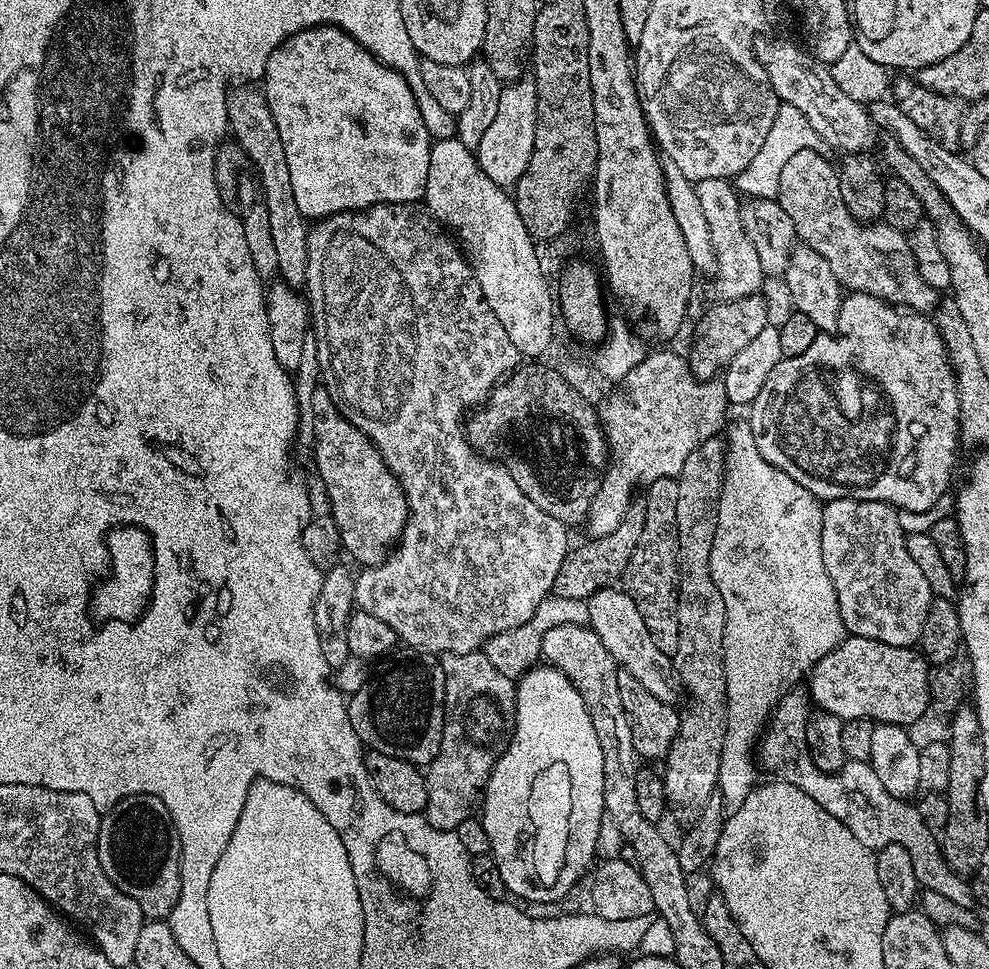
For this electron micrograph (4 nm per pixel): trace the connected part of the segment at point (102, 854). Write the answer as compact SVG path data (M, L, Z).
M134 794L119 800L100 817L96 849L106 878L122 894L130 894L138 902L144 917L167 921L180 897L182 861L180 836L164 803L150 794Z

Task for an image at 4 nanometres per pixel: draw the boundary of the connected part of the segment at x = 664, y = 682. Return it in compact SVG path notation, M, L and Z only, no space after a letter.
M613 586L598 590L589 596L588 624L602 638L602 646L610 650L617 665L623 671L630 673L646 690L658 698L659 701L675 705L682 696L680 677L676 675L676 665L673 657L668 656L658 646L654 646L654 638L650 638L650 630L646 630L646 622L642 622L642 614L638 614L638 606L634 606L634 598L624 591L623 587Z

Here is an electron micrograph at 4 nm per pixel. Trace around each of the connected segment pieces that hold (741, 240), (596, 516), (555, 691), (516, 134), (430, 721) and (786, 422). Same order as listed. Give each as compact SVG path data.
M706 178L695 181L698 202L702 202L702 211L706 223L710 226L710 239L714 244L714 258L716 271L714 281L720 300L737 300L747 296L755 296L761 291L760 287L766 283L762 270L762 262L758 262L758 250L750 243L746 230L742 227L740 214L741 197L738 195L733 181L722 178Z
M649 351L644 360L638 362L638 366L634 366L634 370L630 370L630 374L623 376L613 388L616 389L598 404L600 424L608 440L610 459L588 506L586 529L589 532L587 535L592 538L610 534L621 524L626 510L634 503L632 491L639 484L647 486L658 478L679 476L686 458L690 458L693 450L698 450L698 446L702 446L702 442L711 436L721 435L725 427L724 419L730 411L723 379L699 380L690 370L687 359L676 352Z
M537 666L519 677L516 684L516 718L504 753L496 760L484 788L482 819L498 874L502 874L505 889L511 895L513 892L517 901L558 903L563 896L571 894L580 875L588 867L589 871L597 859L600 823L606 820L602 746L598 746L598 734L594 734L594 722L590 722L582 694L578 694L566 674L554 667Z
M522 78L501 87L497 117L486 130L476 149L476 160L483 173L492 182L507 188L515 187L522 174L528 171L530 155L534 152L534 135L537 130L537 86L535 80Z
M400 651L385 659L377 672L375 669L371 673L362 690L351 693L347 701L350 726L354 726L354 734L358 734L365 749L427 766L438 754L444 729L442 666L433 653Z
M848 292L841 299L840 313L834 334L817 334L814 343L806 349L806 354L786 356L770 370L770 378L766 378L766 386L758 393L758 398L750 405L752 417L747 417L747 424L752 427L754 442L758 442L758 450L766 462L778 466L786 474L794 477L802 475L802 482L810 494L820 501L841 500L873 500L890 504L899 511L924 511L939 502L939 498L949 491L948 483L952 480L952 467L956 464L956 448L960 440L959 392L956 389L956 378L944 348L943 338L936 323L927 315L893 306L886 300L871 296L865 292Z

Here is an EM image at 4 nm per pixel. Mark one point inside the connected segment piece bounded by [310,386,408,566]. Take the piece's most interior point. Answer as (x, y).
(368, 505)

